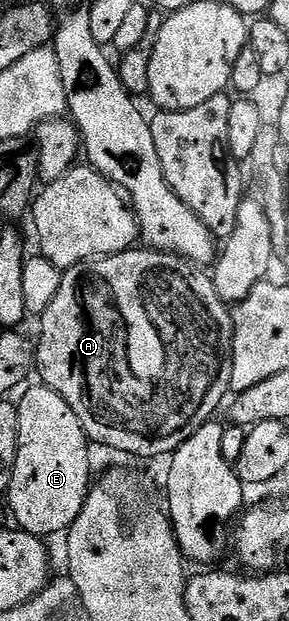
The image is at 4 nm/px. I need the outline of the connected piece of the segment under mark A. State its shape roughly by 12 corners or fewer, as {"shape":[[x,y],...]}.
{"shape":[[202,265],[63,271],[33,362],[92,443],[175,453],[231,390]]}

